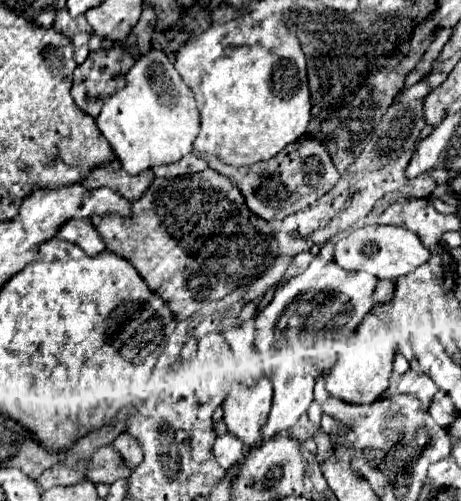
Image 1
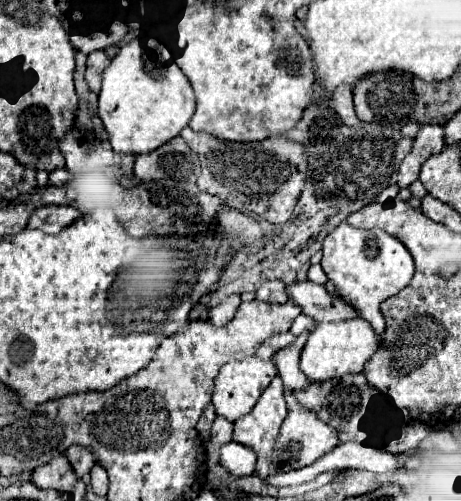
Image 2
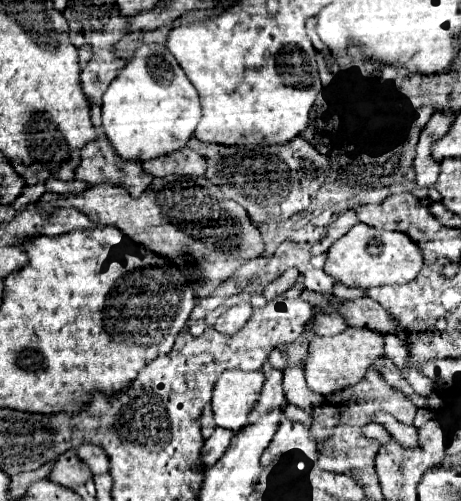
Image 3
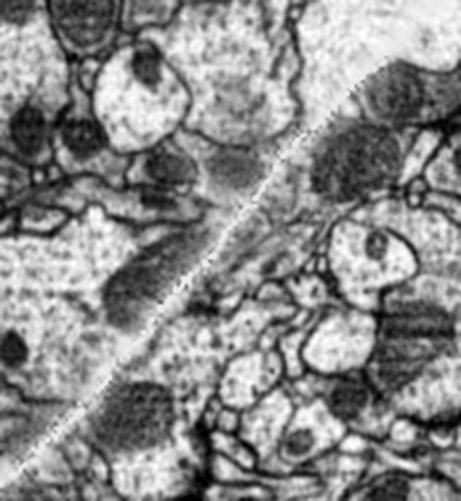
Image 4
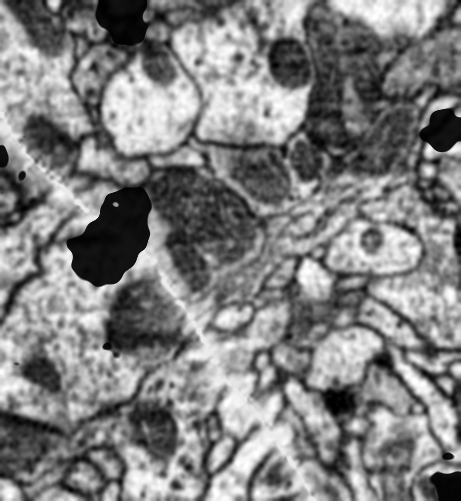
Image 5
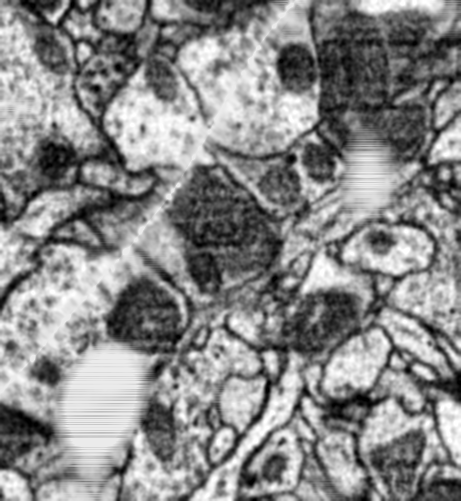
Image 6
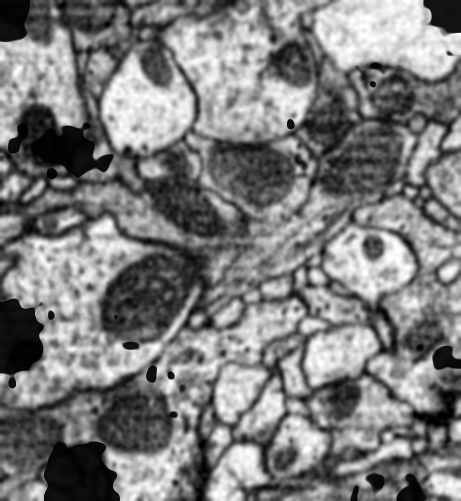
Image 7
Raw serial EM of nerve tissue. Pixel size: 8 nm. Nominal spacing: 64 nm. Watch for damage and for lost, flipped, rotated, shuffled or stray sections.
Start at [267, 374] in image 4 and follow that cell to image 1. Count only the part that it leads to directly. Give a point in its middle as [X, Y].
[246, 411]

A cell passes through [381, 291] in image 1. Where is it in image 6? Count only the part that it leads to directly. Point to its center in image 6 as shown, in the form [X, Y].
[384, 284]

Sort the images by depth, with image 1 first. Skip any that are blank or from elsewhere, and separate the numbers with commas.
1, 6, 5, 3, 7, 2, 4

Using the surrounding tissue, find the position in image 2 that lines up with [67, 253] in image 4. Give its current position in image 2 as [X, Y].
[72, 248]

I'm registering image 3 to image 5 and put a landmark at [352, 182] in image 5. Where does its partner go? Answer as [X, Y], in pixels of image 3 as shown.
[357, 188]

